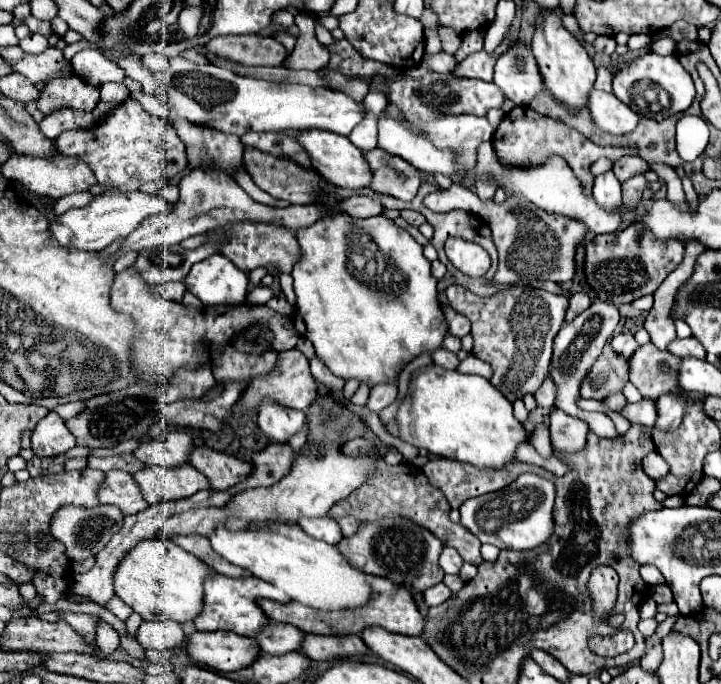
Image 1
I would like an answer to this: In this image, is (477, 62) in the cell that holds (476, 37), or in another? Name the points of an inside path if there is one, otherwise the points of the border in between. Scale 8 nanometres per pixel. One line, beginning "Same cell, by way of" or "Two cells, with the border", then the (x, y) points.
Two cells, with the border (457, 63), (461, 63), (462, 61), (464, 61), (466, 57), (468, 57), (468, 55), (471, 55), (472, 53), (484, 50)

